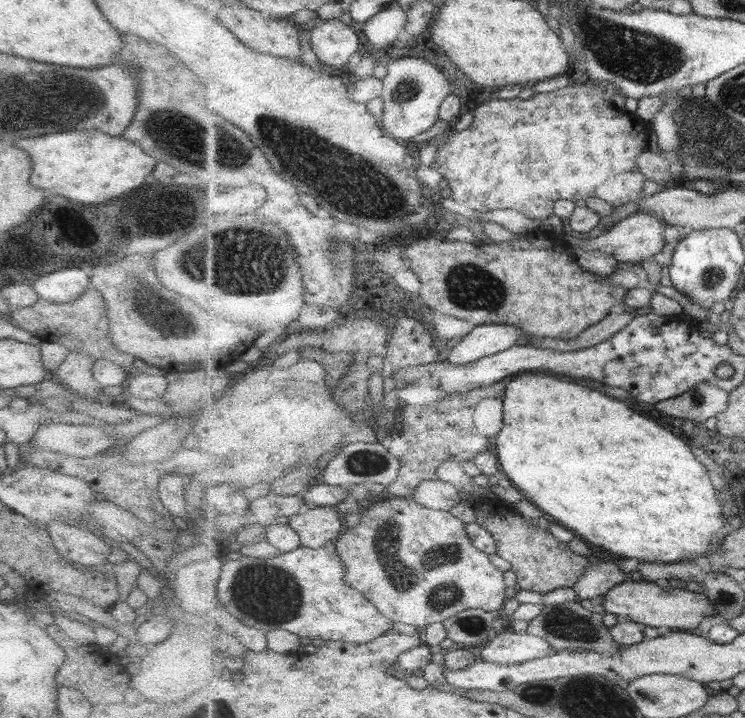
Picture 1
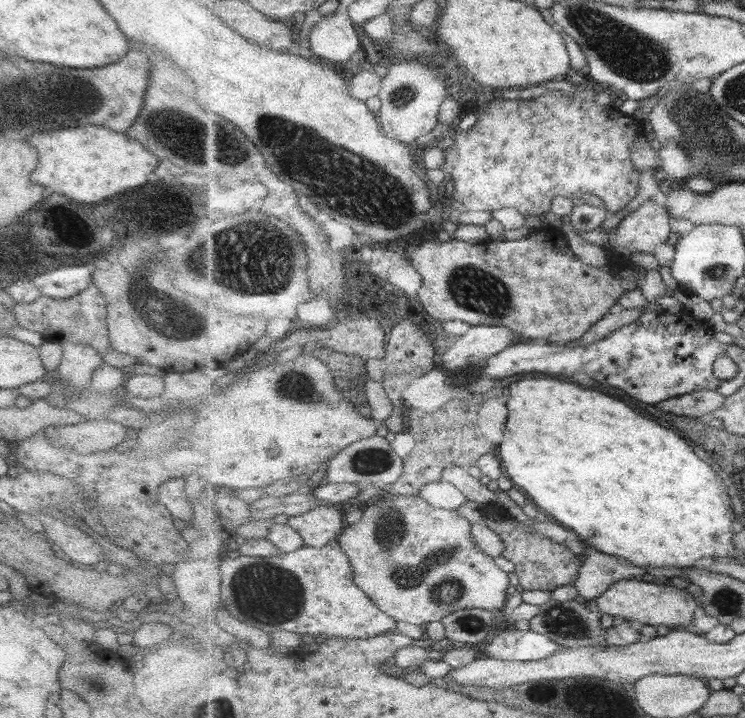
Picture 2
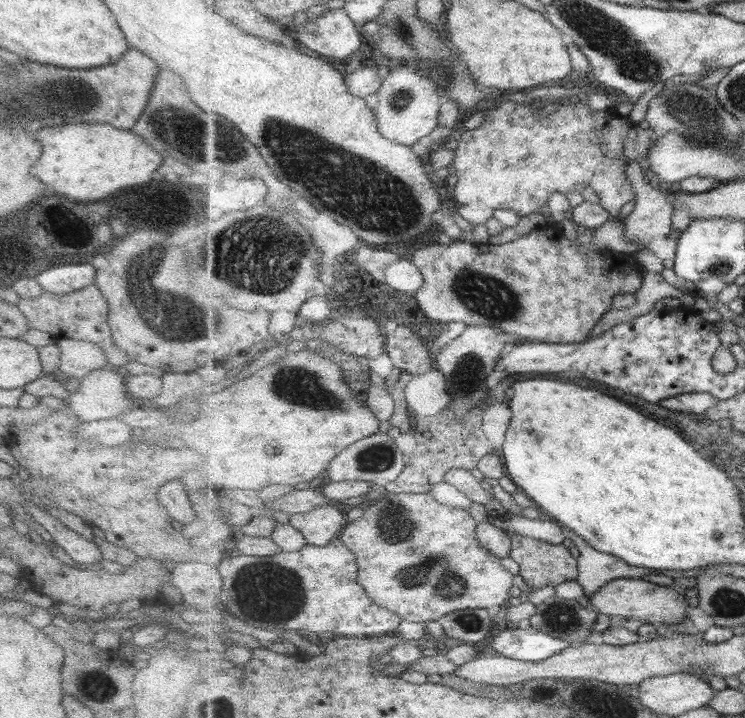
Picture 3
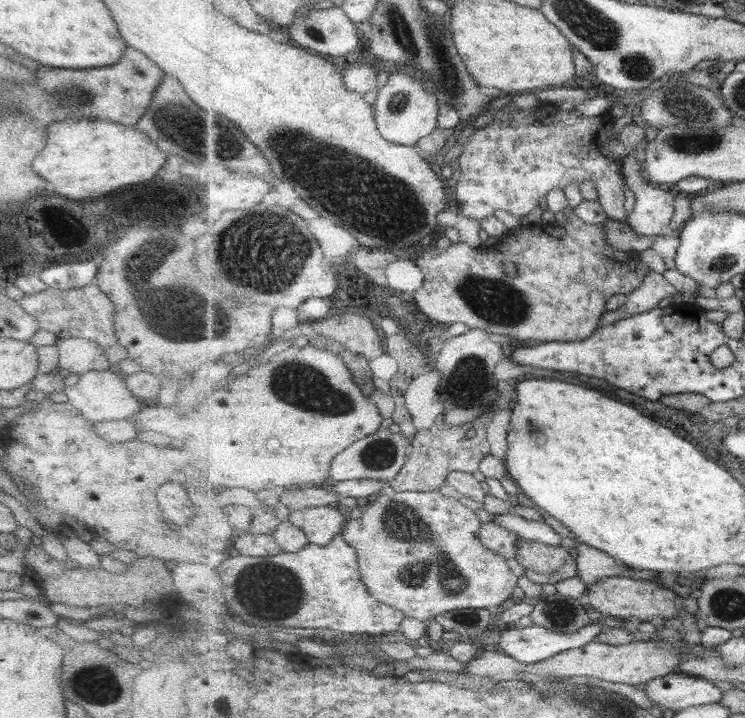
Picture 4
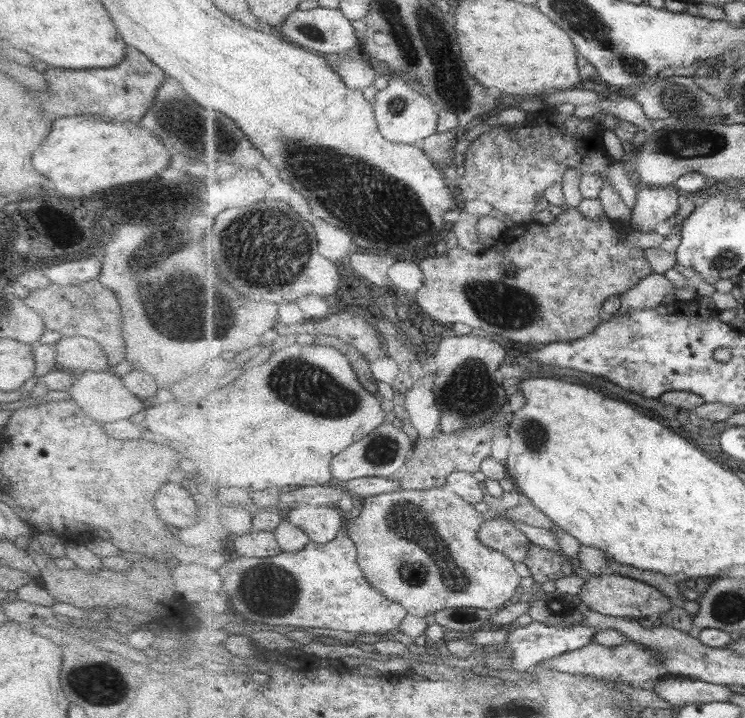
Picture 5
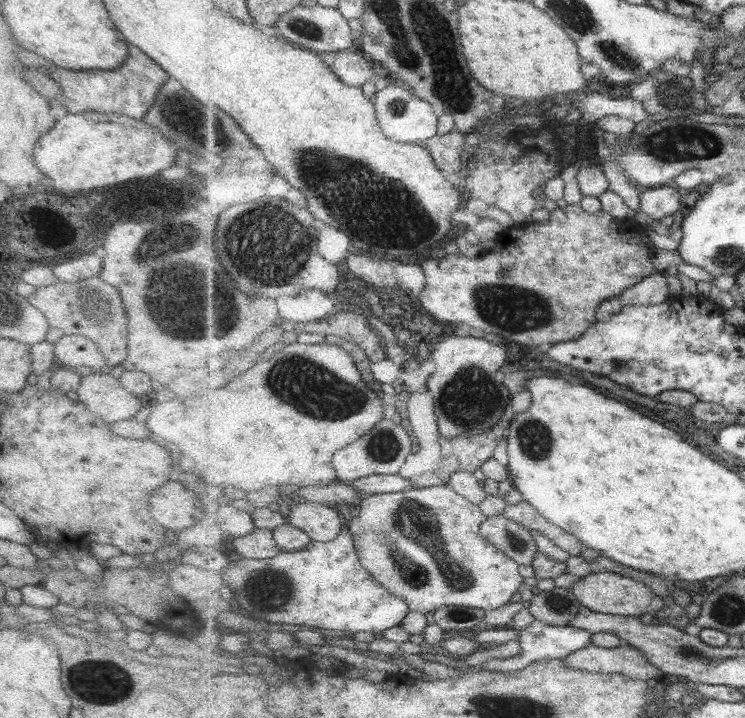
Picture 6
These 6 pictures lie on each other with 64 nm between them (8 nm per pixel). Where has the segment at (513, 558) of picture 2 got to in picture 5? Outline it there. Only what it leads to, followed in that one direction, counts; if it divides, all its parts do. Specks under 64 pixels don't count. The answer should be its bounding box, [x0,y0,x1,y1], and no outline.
[524,544,573,582]

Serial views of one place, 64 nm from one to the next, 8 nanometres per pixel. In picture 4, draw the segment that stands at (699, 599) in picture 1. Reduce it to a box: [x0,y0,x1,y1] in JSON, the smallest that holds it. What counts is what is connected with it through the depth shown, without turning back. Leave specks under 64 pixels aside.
[585,578,682,622]

